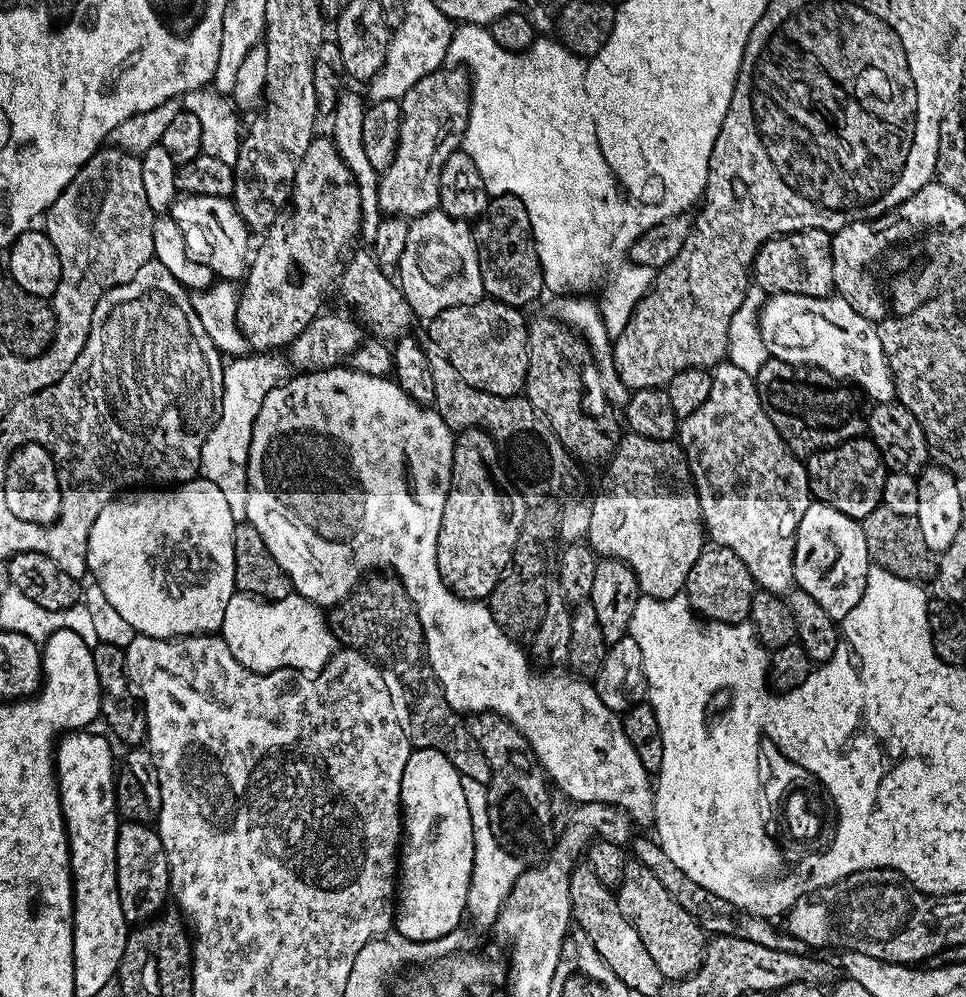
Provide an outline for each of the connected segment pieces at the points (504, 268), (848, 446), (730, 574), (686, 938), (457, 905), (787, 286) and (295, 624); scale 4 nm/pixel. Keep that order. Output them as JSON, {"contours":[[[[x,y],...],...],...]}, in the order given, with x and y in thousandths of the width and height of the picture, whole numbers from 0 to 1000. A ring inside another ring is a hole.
{"contours":[[[[511,197],[505,202],[505,209],[497,218],[492,222],[489,229],[489,241],[493,244],[493,254],[495,255],[495,267],[497,268],[497,274],[499,275],[499,287],[501,288],[501,297],[506,301],[514,301],[520,303],[524,307],[529,309],[537,309],[539,311],[546,310],[546,305],[551,305],[558,299],[559,293],[564,292],[563,276],[561,275],[561,263],[557,259],[555,254],[555,244],[553,243],[553,235],[551,234],[551,228],[549,227],[549,219],[546,213],[542,211],[541,205],[532,197]]],[[[887,439],[844,453],[835,458],[836,491],[848,505],[863,508],[872,516],[883,520],[892,520],[908,510],[915,499],[915,478],[917,470],[911,452],[903,445],[902,440]]],[[[730,545],[723,556],[723,564],[714,568],[714,576],[708,585],[708,594],[716,613],[730,623],[743,626],[769,626],[777,619],[778,601],[783,599],[785,587],[780,582],[772,564],[746,546]]],[[[657,861],[651,862],[637,896],[644,917],[648,917],[652,929],[660,933],[665,949],[669,949],[681,973],[685,973],[688,984],[711,984],[725,972],[725,966],[729,963],[731,936],[718,921],[714,921],[714,917],[710,917],[710,913],[706,913],[706,909],[702,909],[702,905],[698,905],[698,901],[694,901],[694,893],[681,885],[680,879],[672,871],[665,869],[665,865]]],[[[432,750],[427,753],[420,764],[420,772],[416,776],[414,809],[416,811],[416,850],[412,855],[412,898],[408,903],[408,931],[415,939],[425,943],[452,943],[477,930],[476,922],[479,924],[482,919],[482,897],[487,893],[487,877],[491,869],[491,832],[487,828],[487,812],[482,809],[482,796],[478,796],[476,773],[469,768],[466,760],[453,756],[453,752],[448,750]]],[[[835,229],[833,233],[818,233],[795,241],[785,251],[777,276],[791,295],[813,293],[827,297],[860,297],[863,293],[860,236],[849,229]]],[[[242,596],[234,608],[234,616],[226,634],[232,639],[234,648],[238,648],[238,656],[242,656],[249,671],[258,670],[261,676],[282,674],[289,670],[310,670],[318,675],[331,675],[340,667],[342,659],[350,653],[350,643],[340,631],[336,611],[330,606],[322,606],[316,598],[305,596],[281,604]]]]}

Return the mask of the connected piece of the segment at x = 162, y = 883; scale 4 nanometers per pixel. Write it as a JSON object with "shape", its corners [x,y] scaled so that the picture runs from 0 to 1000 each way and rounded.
{"shape":[[[125,825],[120,831],[120,888],[126,905],[126,917],[134,928],[144,929],[160,920],[167,914],[170,902],[176,899],[174,862],[168,849],[168,841],[160,829],[152,826]]]}

